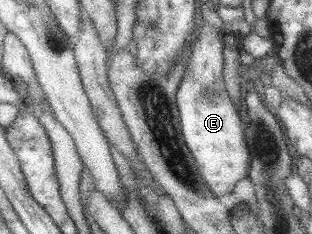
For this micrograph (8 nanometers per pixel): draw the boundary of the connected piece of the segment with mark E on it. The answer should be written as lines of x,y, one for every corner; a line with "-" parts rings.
208,23
201,25
201,31
190,48
186,75
182,75
176,90
176,105
180,120
180,133
186,147
195,159
199,174
211,190
211,194
227,195
241,178
247,177
250,156
245,142
244,128
237,108
233,105
221,73
221,45
217,31

